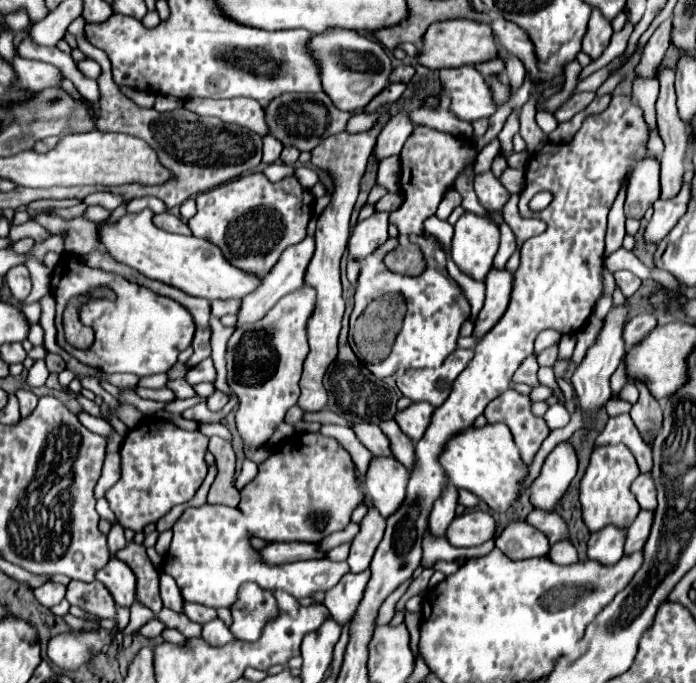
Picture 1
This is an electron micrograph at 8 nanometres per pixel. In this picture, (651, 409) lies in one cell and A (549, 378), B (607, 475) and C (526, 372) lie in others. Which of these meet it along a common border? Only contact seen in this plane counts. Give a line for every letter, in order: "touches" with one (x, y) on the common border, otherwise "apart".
A: apart
B: apart
C: apart

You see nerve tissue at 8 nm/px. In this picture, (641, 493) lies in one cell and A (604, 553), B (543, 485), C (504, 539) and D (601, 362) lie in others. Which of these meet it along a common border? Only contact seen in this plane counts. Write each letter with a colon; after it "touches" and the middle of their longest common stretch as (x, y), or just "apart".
A: apart
B: apart
C: apart
D: apart

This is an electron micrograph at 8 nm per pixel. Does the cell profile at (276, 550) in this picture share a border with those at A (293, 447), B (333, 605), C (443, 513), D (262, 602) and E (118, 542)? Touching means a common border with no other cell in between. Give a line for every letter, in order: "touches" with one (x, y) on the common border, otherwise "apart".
A: touches (293, 542)
B: apart
C: apart
D: apart
E: apart

